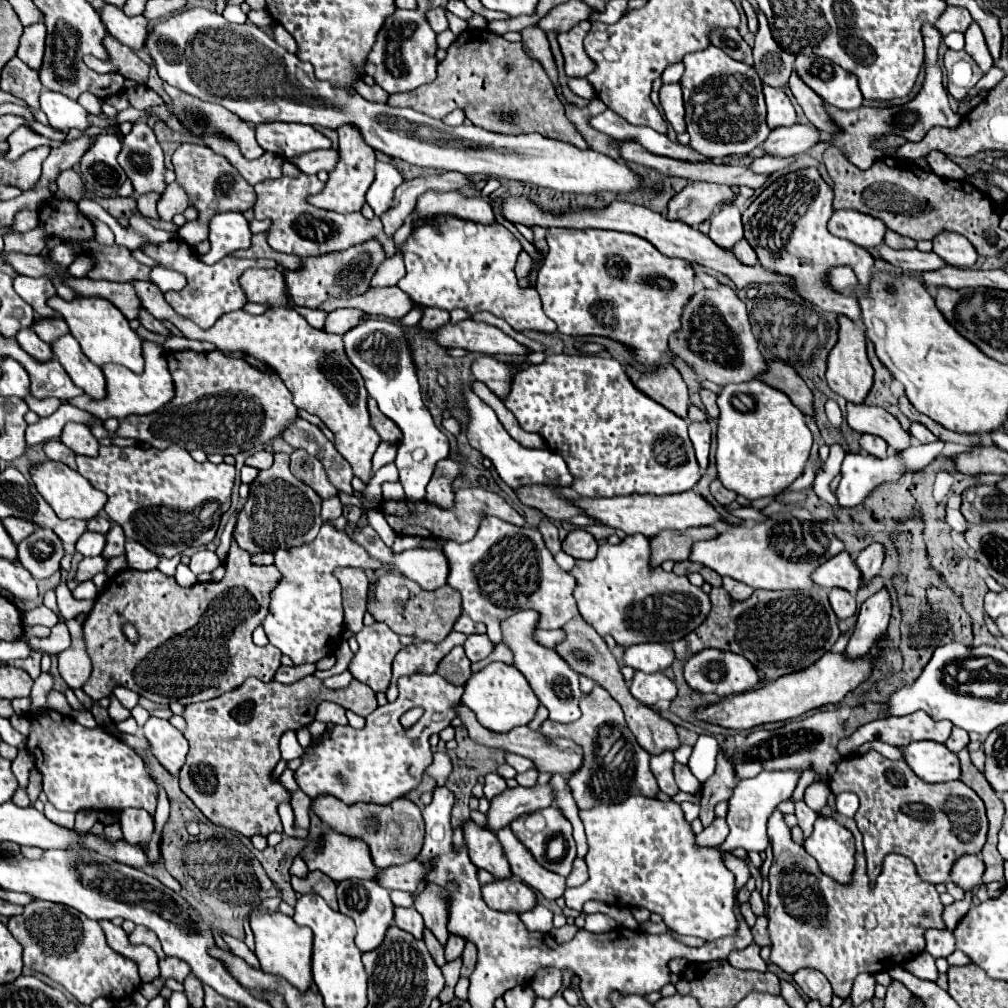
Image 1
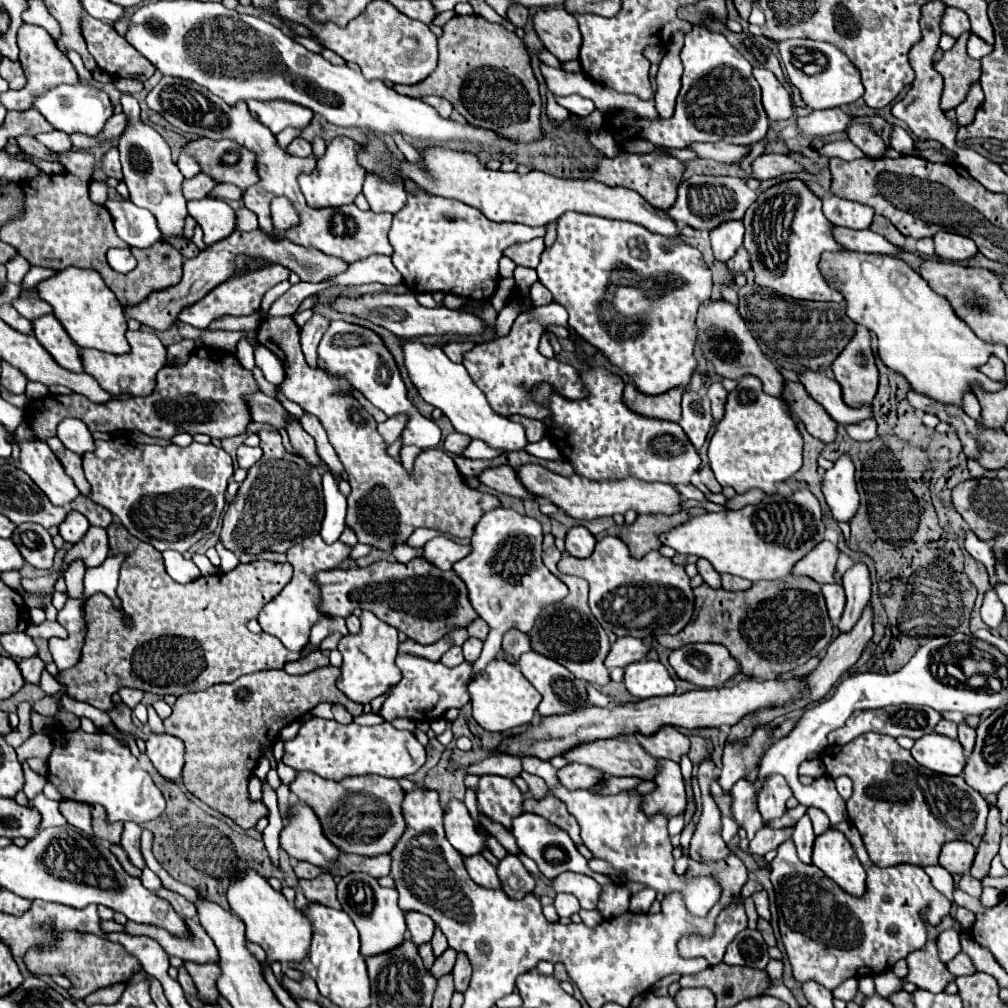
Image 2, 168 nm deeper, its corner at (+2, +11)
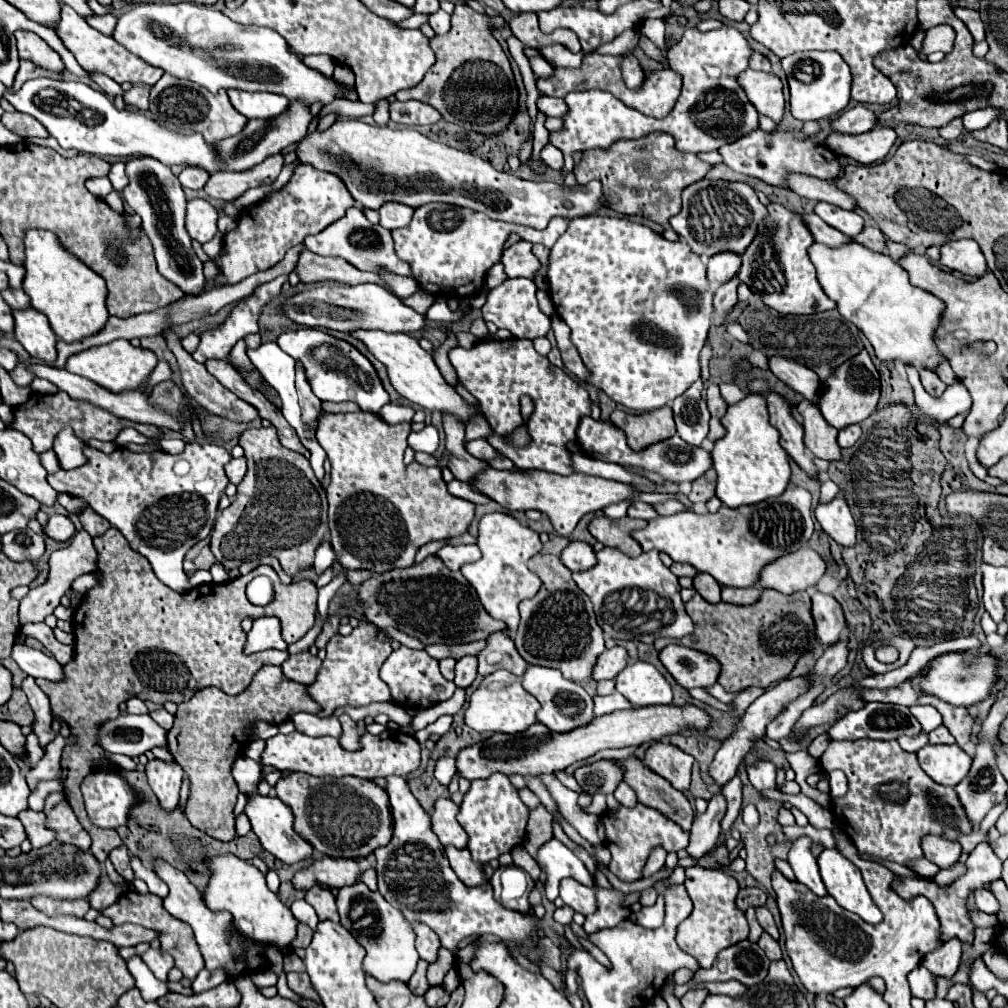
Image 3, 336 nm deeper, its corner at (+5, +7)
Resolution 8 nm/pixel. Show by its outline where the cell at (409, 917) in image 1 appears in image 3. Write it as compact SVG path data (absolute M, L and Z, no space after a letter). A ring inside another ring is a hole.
M416 924L414 932L416 932L416 950L418 950L420 958L426 960L428 964L436 962L438 960L438 950L442 946L438 936L430 928L426 928L424 924Z

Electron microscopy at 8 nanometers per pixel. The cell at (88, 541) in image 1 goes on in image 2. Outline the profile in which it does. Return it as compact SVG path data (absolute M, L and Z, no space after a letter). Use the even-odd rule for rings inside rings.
M71 510L69 516L65 518L65 524L59 526L59 534L63 536L65 542L71 542L71 544L77 544L89 530L89 520L81 514L81 512L75 512Z

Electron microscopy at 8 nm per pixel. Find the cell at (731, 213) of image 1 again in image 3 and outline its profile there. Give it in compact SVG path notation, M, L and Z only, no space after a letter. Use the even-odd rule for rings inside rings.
M722 252L718 256L712 256L708 260L708 282L726 284L738 274L738 268L740 268L740 256L734 256L732 252Z

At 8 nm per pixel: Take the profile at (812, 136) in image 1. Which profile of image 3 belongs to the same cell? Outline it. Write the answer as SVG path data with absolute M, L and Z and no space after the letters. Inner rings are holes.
M862 104L842 112L840 118L832 122L832 130L842 134L864 134L878 126L878 114Z

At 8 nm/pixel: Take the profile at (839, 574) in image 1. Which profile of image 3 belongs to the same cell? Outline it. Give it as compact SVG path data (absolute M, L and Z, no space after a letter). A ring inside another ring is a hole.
M800 548L766 564L760 572L758 584L782 594L794 594L816 586L826 572L826 564L812 548Z

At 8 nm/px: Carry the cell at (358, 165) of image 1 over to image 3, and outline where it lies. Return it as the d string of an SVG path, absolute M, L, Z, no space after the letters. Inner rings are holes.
M296 166L288 184L274 192L268 202L256 202L238 214L238 226L224 234L222 252L214 262L224 274L226 284L236 284L258 270L268 270L278 264L292 246L302 244L306 236L318 234L340 220L350 206L354 206L354 198L334 174L318 172L310 166Z

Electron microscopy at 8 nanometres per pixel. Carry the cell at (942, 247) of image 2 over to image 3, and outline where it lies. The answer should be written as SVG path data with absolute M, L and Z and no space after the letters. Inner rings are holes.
M956 240L944 244L940 264L972 278L982 278L988 272L982 250L978 244L974 244L974 240Z

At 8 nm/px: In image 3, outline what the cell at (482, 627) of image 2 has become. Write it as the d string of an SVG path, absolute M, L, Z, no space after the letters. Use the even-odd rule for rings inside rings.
M504 632L490 634L486 642L488 646L478 654L478 674L488 676L498 668L504 668L516 676L526 672L528 664L522 660L522 656L518 656L514 642Z

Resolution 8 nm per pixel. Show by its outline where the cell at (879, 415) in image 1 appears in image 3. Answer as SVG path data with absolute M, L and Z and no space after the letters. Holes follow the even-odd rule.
M770 356L768 366L776 378L780 378L784 384L794 388L796 392L800 392L804 398L808 398L810 402L818 400L818 388L822 382L818 380L816 372L782 356Z

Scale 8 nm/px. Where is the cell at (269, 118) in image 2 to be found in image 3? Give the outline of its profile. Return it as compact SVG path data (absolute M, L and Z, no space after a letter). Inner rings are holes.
M228 90L230 104L246 118L270 118L286 110L286 96L272 92L248 92L248 90Z

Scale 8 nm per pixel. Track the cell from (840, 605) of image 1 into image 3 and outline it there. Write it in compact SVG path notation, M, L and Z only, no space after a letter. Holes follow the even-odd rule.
M822 592L812 594L812 618L820 644L830 646L842 638L842 632L846 630L846 618L840 602L834 596Z

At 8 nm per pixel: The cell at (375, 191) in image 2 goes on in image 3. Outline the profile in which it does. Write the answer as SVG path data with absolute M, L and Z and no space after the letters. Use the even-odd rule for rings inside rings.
M386 204L378 212L380 212L380 226L388 230L396 230L410 224L414 210L406 208L404 204Z

